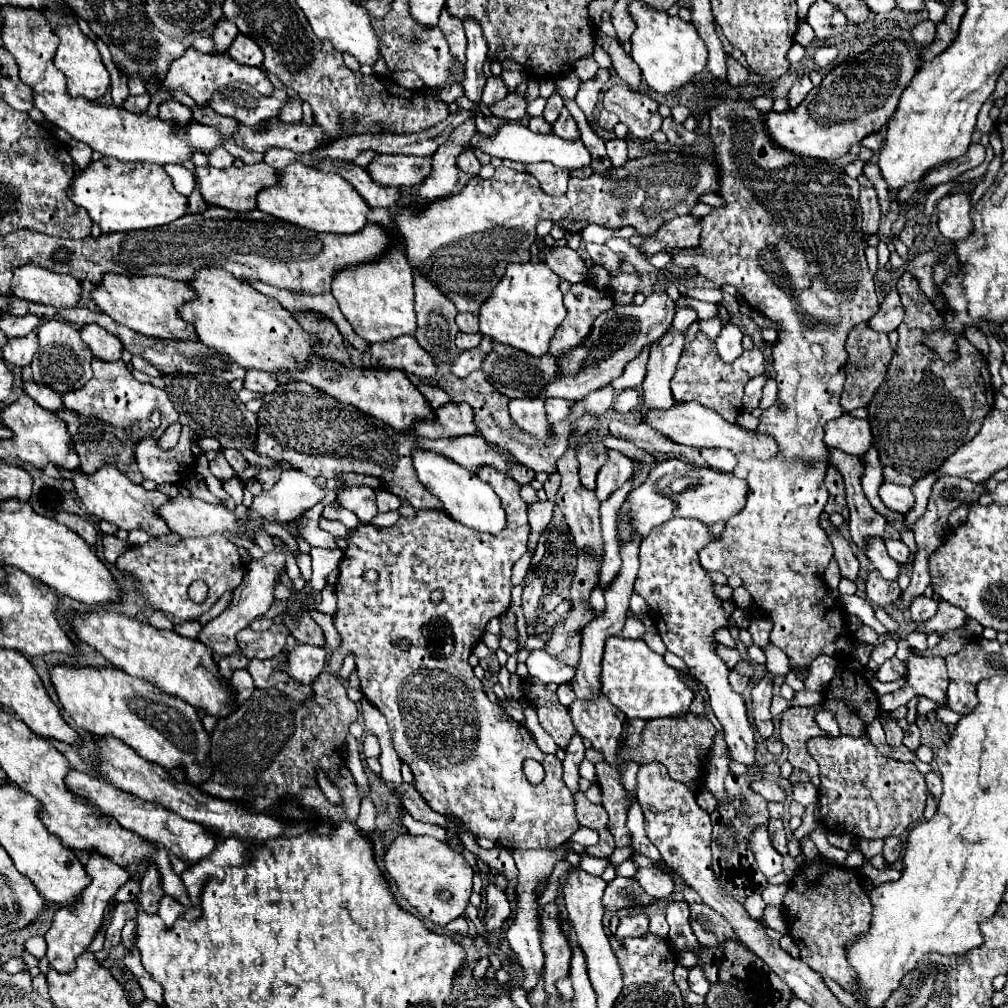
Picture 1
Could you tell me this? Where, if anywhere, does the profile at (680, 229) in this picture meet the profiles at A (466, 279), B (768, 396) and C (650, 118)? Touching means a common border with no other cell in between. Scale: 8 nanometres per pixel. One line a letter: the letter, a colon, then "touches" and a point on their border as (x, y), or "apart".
A: touches (667, 221)
B: apart
C: apart

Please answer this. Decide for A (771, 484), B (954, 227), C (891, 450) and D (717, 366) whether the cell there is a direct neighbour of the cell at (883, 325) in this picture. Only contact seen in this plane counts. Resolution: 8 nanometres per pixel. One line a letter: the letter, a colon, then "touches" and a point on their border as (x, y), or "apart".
A: touches (875, 313)
B: apart
C: touches (902, 306)
D: apart

